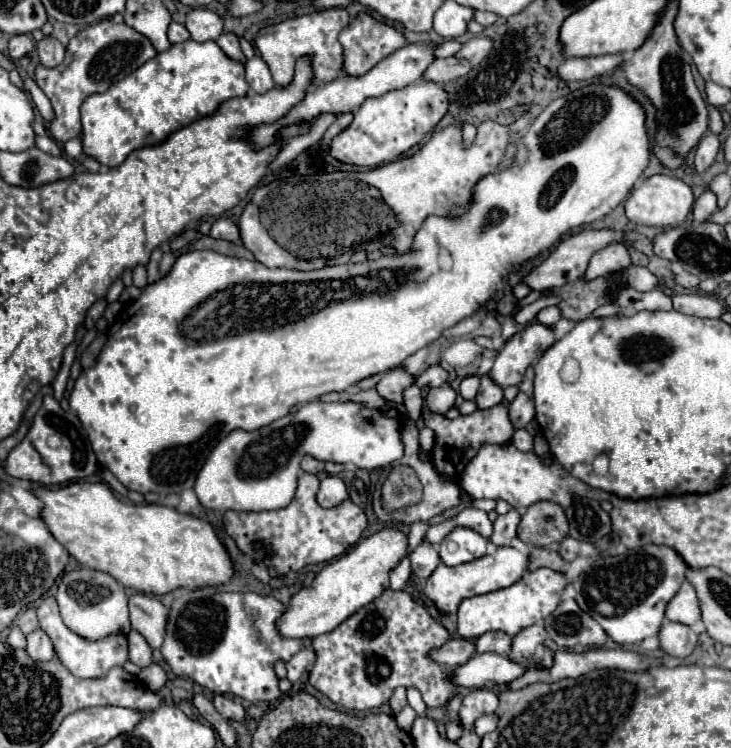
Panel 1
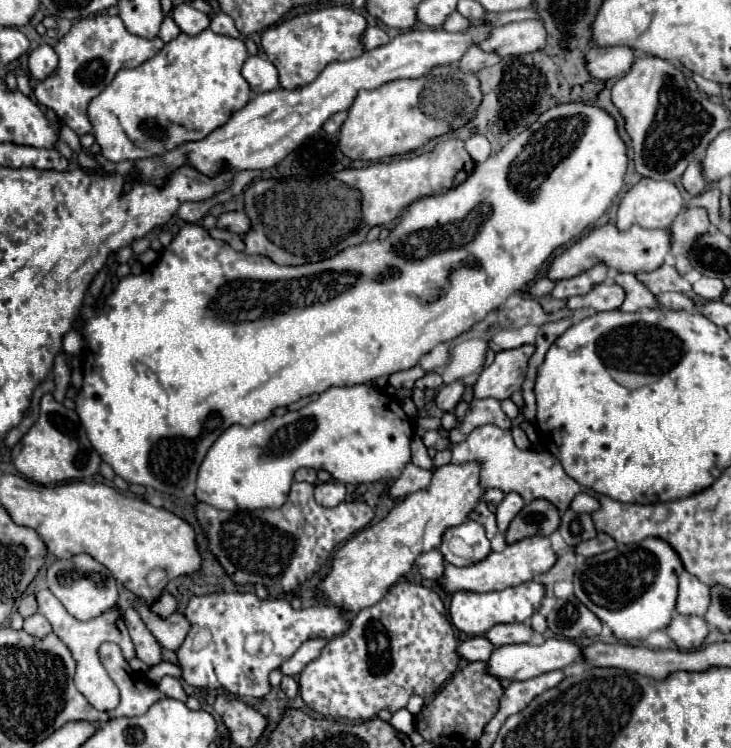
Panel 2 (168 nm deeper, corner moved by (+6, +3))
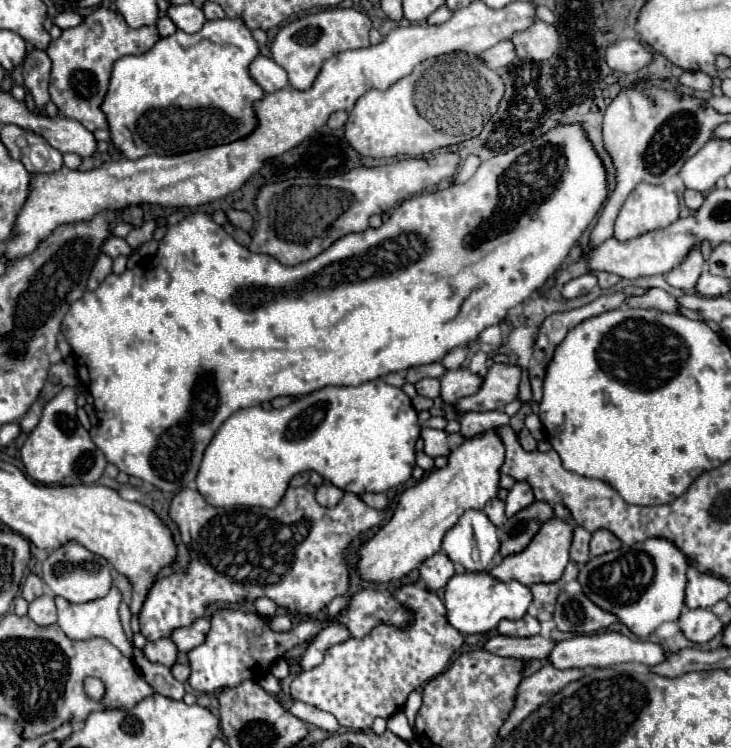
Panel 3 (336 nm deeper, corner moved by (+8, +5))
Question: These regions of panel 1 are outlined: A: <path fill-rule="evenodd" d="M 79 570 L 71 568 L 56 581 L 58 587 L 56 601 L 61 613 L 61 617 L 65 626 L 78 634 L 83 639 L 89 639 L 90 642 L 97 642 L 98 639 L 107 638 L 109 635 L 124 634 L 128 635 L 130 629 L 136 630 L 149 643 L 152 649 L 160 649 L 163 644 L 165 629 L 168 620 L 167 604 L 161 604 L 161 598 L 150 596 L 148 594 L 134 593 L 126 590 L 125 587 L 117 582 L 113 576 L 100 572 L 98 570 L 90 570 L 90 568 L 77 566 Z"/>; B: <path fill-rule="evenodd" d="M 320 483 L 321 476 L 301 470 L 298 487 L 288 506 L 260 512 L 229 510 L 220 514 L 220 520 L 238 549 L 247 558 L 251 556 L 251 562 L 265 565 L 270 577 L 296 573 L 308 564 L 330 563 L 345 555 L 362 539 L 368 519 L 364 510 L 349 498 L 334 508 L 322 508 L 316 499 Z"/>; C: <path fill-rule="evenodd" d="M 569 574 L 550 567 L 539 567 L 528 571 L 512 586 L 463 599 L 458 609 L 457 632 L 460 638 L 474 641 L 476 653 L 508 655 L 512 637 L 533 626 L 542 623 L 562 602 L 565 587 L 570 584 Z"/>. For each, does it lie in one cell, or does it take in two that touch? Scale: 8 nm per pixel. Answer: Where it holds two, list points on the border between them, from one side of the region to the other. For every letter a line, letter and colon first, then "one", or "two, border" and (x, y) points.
A: two, border (129, 593), (127, 607), (130, 628)
B: one
C: two, border (511, 637), (500, 630), (486, 631), (474, 641)

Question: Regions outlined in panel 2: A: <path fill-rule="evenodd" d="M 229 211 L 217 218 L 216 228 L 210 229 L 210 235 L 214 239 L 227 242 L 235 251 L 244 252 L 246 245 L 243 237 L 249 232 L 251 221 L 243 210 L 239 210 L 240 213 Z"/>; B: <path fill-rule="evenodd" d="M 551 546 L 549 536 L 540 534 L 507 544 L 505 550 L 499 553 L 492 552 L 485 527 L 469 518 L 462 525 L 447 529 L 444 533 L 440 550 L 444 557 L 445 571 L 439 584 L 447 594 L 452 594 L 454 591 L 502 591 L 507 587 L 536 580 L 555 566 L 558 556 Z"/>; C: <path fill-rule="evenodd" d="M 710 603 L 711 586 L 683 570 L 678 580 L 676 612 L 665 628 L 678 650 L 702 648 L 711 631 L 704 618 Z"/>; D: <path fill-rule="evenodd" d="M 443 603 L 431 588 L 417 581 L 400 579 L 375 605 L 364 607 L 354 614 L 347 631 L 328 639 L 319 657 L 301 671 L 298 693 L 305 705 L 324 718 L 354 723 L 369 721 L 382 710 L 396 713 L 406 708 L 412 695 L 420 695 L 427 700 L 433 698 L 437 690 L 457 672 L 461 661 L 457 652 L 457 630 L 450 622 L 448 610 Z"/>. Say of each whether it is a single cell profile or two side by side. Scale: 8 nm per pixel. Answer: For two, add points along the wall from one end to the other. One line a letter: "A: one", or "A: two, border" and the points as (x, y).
A: two, border (216, 228), (231, 230), (242, 237)
B: two, border (492, 552), (485, 558), (467, 566), (457, 566), (450, 562), (445, 563)
C: two, border (675, 613), (689, 614), (703, 616)
D: one

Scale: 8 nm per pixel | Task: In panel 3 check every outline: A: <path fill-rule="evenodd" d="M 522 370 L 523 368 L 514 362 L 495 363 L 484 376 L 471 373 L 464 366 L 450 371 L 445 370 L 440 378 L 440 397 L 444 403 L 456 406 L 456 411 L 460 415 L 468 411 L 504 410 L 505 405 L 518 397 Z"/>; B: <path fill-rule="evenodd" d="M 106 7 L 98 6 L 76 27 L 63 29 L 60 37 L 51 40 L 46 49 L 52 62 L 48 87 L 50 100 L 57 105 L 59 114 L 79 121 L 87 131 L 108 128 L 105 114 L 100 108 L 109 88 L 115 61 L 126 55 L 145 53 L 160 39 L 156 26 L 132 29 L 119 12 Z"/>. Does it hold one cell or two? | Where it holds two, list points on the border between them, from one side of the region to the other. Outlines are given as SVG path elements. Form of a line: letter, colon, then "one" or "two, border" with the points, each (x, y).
A: two, border (482, 376), (478, 389), (474, 393), (464, 396), (456, 405)
B: one

